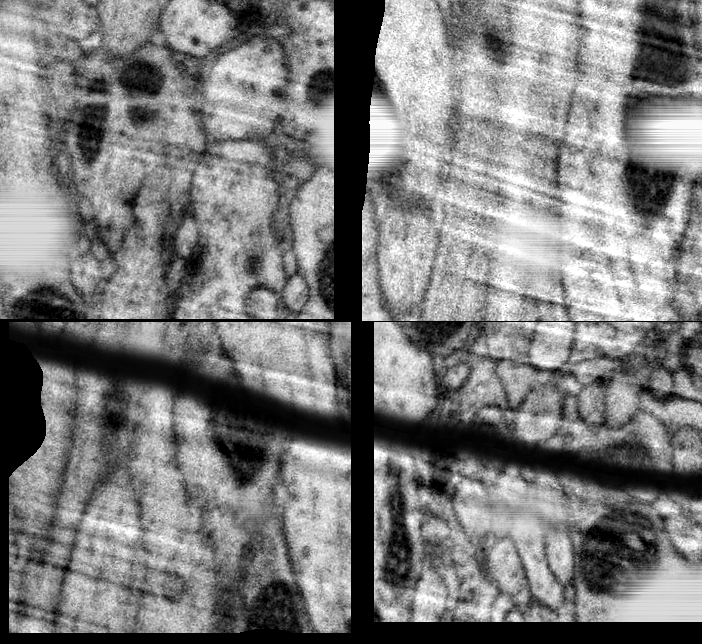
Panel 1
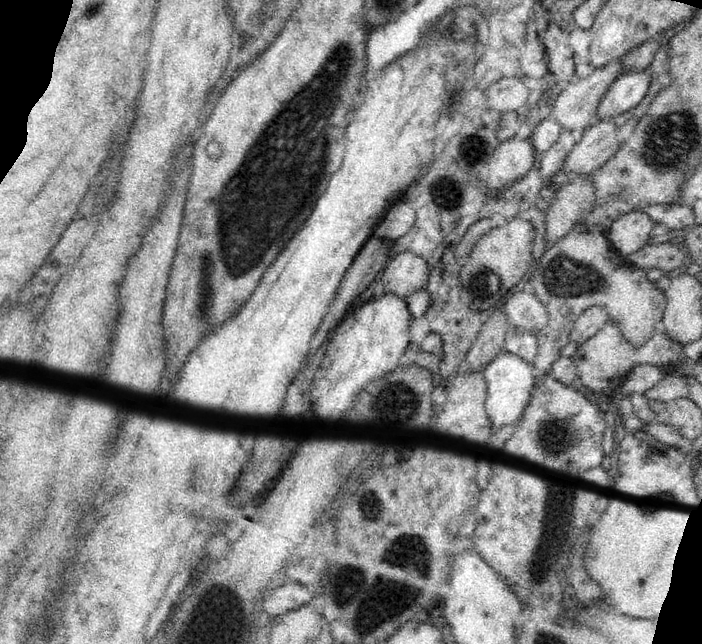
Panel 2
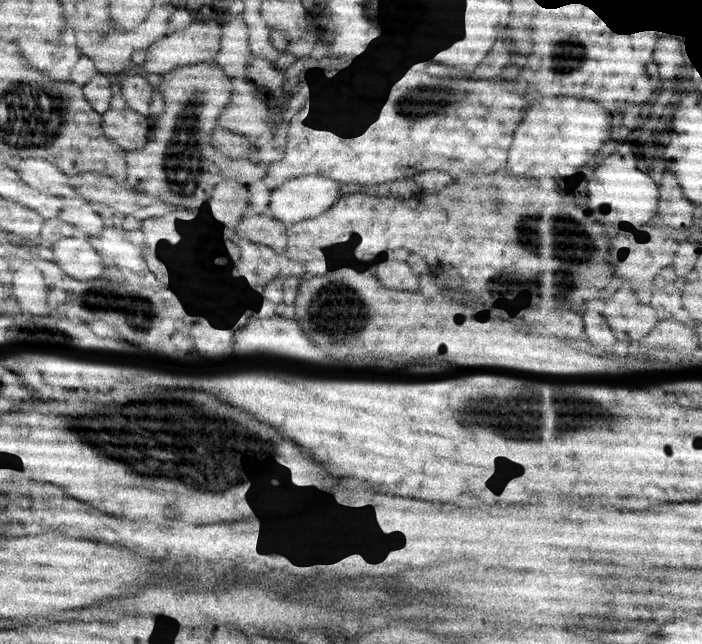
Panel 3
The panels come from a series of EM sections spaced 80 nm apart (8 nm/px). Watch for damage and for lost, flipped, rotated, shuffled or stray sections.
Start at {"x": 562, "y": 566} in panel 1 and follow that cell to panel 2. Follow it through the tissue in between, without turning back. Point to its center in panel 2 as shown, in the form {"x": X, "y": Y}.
{"x": 598, "y": 143}

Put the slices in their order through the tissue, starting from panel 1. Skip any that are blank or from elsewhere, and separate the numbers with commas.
1, 3, 2

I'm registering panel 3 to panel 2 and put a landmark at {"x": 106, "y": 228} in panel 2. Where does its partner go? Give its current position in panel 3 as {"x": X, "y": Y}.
{"x": 282, "y": 596}

